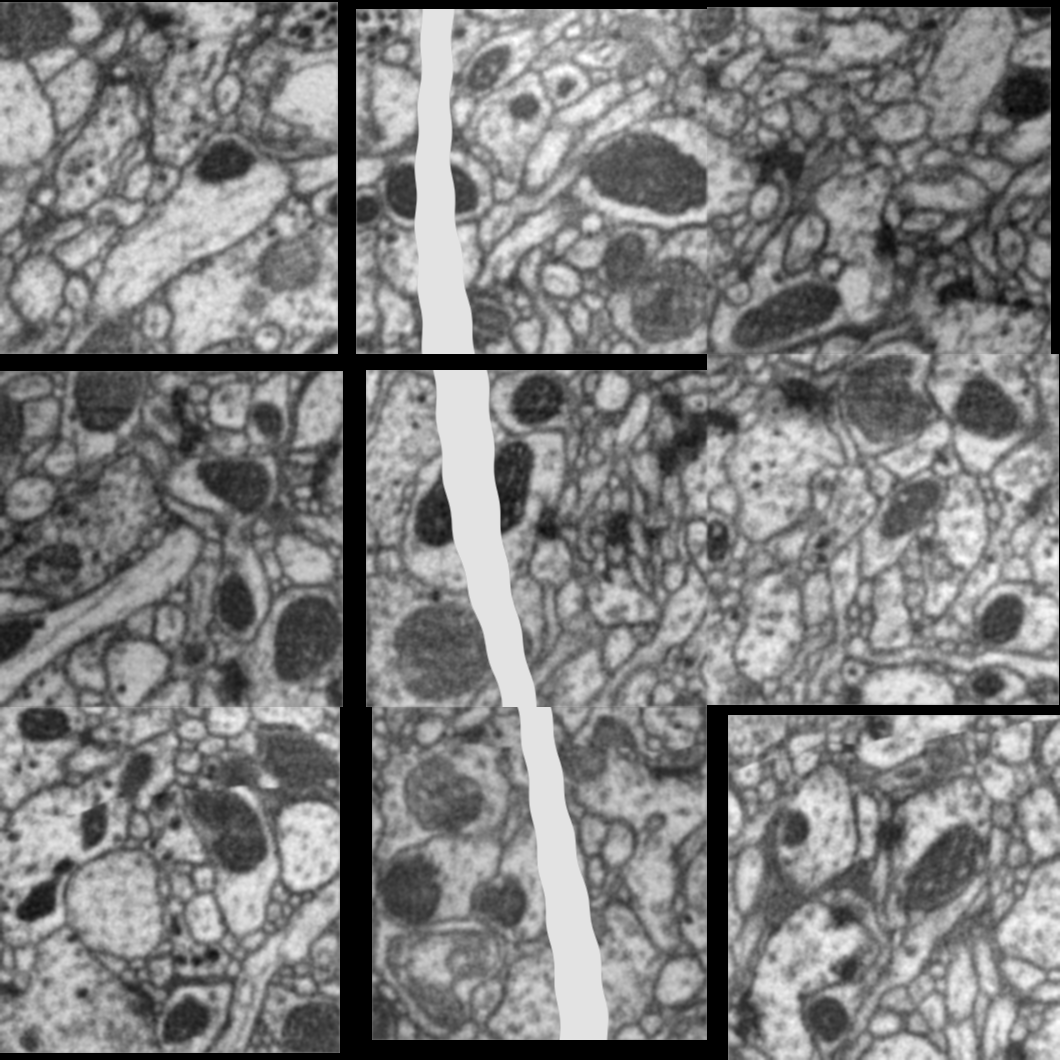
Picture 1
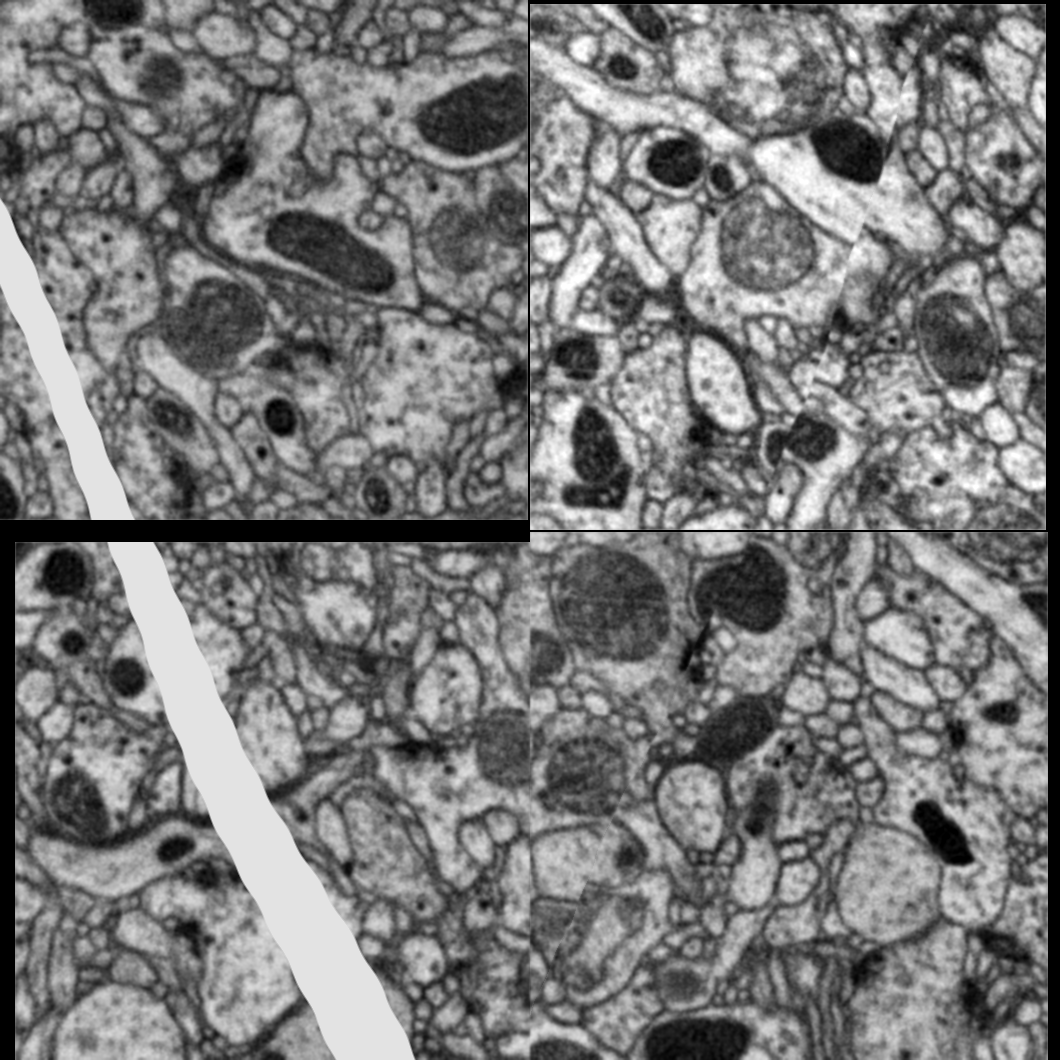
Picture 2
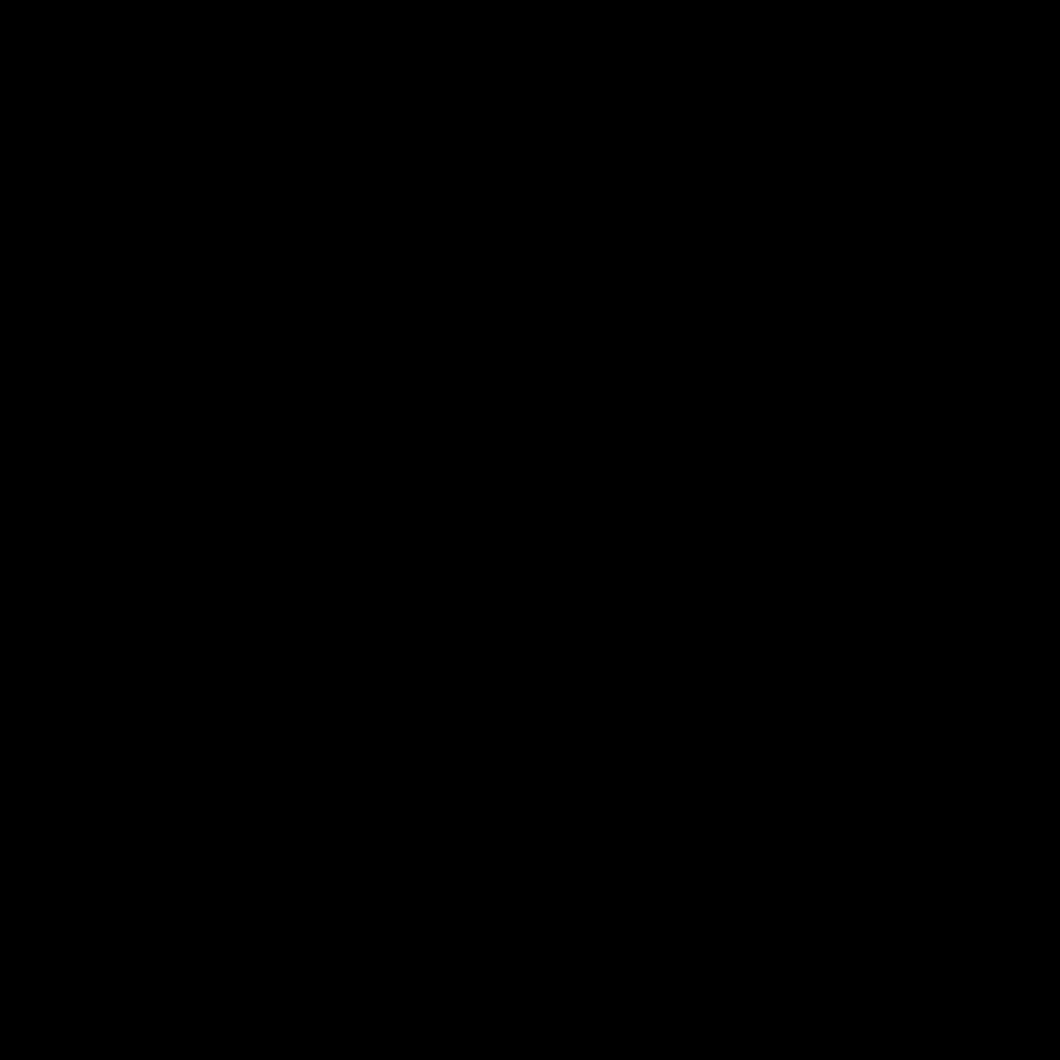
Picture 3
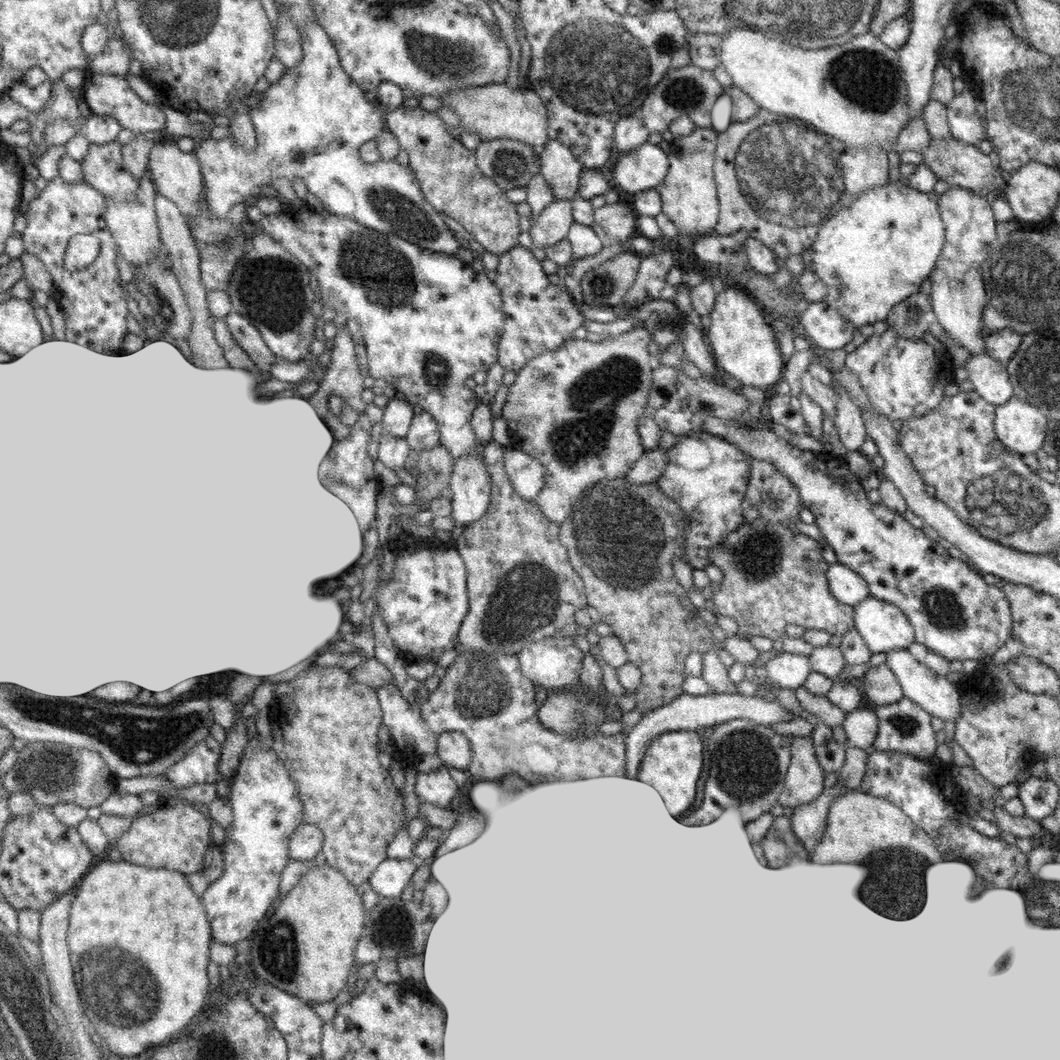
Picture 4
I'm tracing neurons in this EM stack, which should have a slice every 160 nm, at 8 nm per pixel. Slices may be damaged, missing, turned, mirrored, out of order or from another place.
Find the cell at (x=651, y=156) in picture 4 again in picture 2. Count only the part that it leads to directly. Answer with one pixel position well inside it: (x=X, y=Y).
(x=590, y=248)

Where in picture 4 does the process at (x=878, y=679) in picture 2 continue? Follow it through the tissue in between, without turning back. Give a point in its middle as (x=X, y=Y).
(x=932, y=692)

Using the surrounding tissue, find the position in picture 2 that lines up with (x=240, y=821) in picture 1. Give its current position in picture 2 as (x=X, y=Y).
(x=764, y=786)

